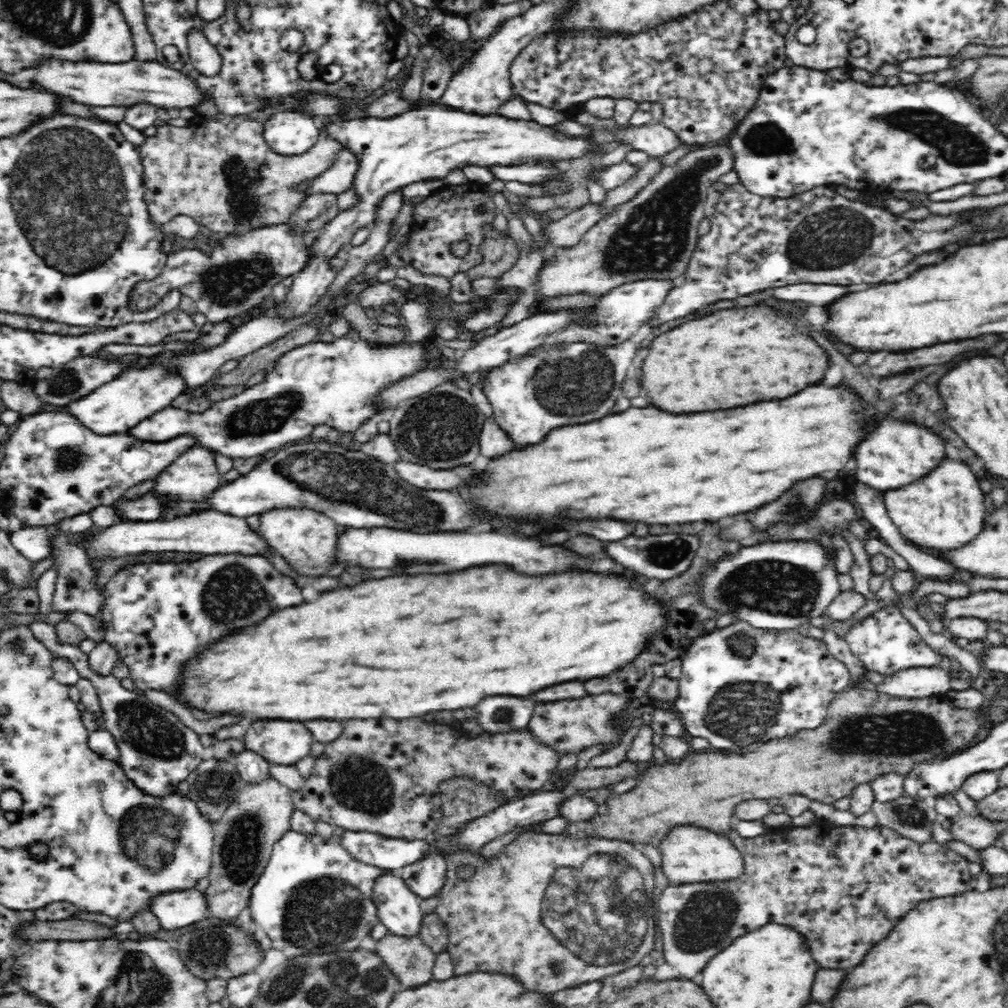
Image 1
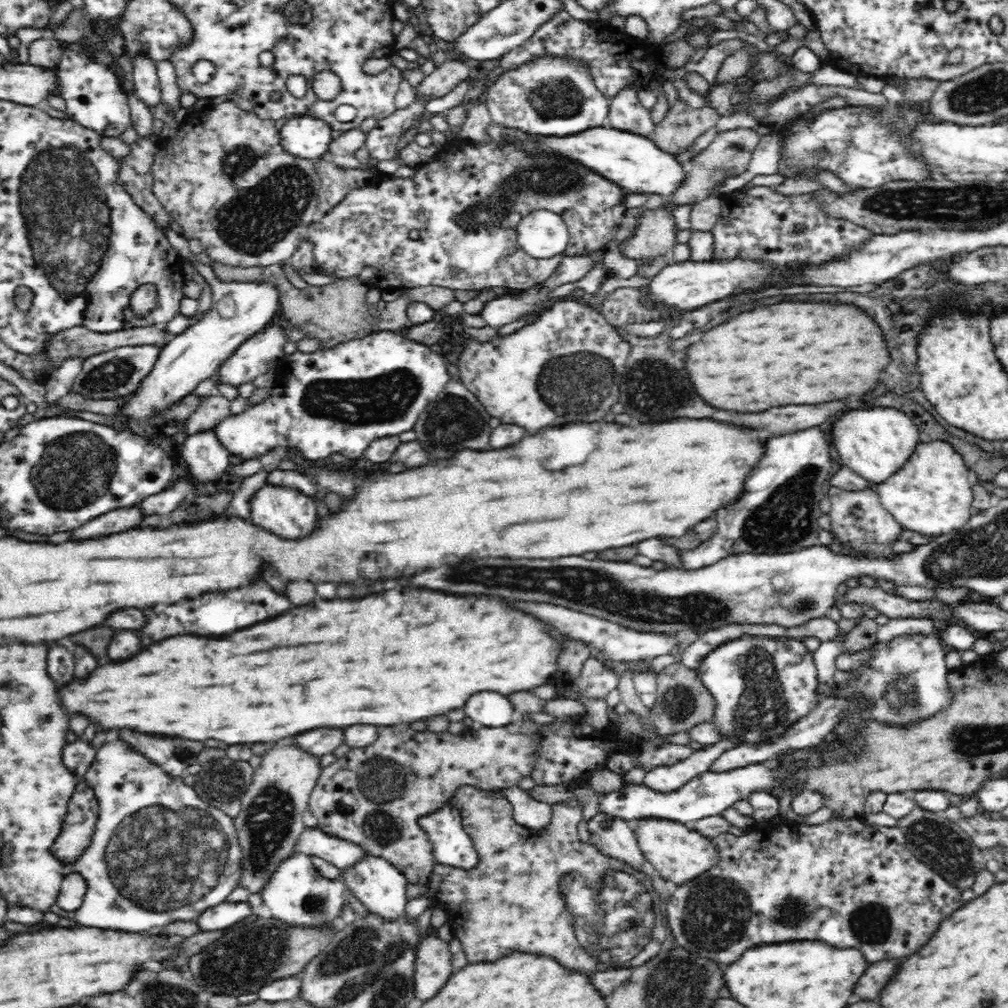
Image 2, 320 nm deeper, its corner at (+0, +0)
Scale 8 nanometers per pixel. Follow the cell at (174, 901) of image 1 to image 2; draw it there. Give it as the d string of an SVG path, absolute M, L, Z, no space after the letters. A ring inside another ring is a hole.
M226 900L210 908L206 907L200 911L200 914L197 914L193 922L198 925L200 932L220 931L244 919L245 916L250 915L250 912L252 912L252 906L248 902Z

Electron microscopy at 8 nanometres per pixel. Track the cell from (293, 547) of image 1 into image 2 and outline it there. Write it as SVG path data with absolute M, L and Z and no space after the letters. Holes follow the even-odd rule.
M264 486L252 496L252 518L254 518L252 520L254 526L272 532L278 538L300 540L300 538L308 538L316 530L320 516L312 498L298 494L294 490L280 490L280 488Z

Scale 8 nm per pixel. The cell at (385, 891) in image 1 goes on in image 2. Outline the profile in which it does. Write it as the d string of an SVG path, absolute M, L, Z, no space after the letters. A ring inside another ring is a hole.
M369 854L356 866L342 869L341 874L345 888L350 889L371 914L386 922L394 922L405 916L405 908L409 901L406 896L409 880L387 860Z

